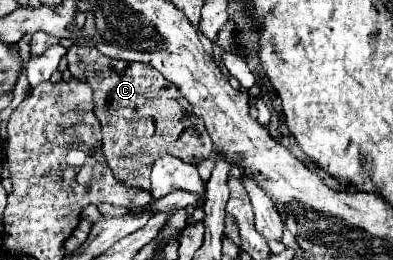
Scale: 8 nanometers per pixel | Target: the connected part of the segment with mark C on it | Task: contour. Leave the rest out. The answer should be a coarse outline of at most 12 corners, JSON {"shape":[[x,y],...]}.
{"shape":[[67,51],[93,87],[105,159],[151,191],[155,159],[197,165],[205,123],[143,63]]}

